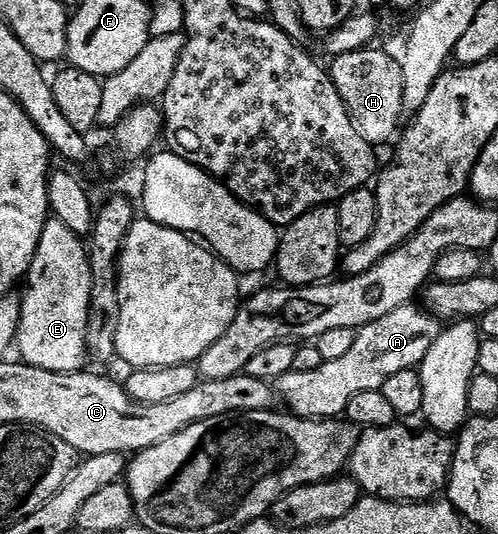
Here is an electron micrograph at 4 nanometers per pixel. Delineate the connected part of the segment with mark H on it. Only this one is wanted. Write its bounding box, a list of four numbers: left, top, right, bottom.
[330,46,405,146]

